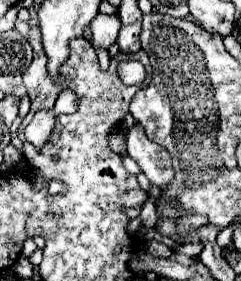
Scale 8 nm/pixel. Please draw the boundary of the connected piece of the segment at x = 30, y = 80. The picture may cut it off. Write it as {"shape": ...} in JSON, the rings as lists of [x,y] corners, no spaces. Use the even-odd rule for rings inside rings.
{"shape":[[[34,25],[30,29],[28,41],[34,49],[34,59],[28,65],[28,69],[24,71],[22,77],[24,77],[24,85],[28,89],[32,107],[30,107],[30,113],[22,119],[22,123],[18,127],[18,137],[20,139],[24,139],[24,129],[30,123],[30,119],[34,117],[34,113],[42,111],[42,109],[52,109],[58,93],[64,89],[64,87],[58,87],[56,83],[52,83],[52,79],[46,73],[46,55],[44,55],[44,49],[42,49],[42,39],[40,39],[40,27],[38,25]]]}

